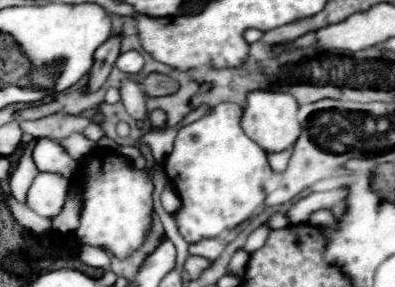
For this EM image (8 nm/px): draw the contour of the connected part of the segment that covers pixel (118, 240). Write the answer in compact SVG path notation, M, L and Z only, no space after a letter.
M96 146L82 162L76 178L72 182L74 196L80 204L80 226L78 240L82 244L90 244L102 248L110 256L120 260L130 258L146 240L152 228L152 172L138 170L128 158L122 154Z

